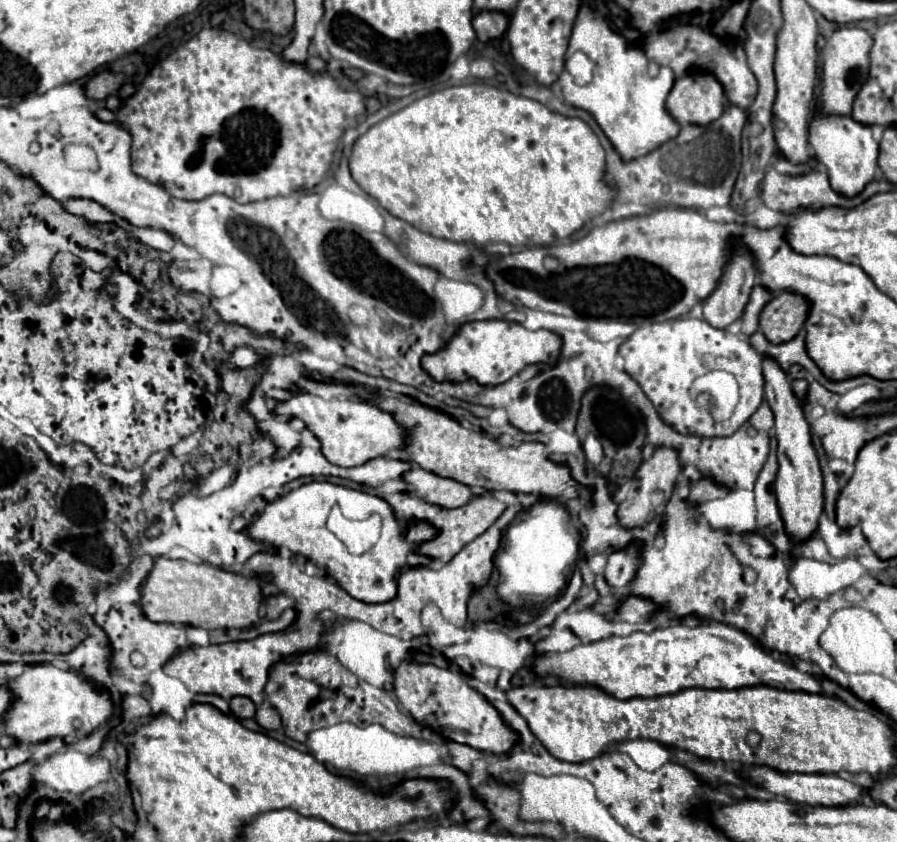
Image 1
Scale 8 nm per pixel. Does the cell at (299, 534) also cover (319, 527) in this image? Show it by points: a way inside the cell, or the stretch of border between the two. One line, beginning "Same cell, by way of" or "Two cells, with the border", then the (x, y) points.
Same cell, by way of (310, 534)

